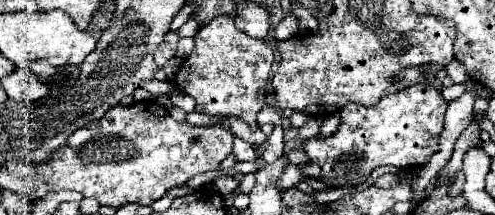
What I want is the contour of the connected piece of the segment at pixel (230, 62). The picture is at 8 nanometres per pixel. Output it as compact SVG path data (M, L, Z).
M218 17L196 33L196 47L184 59L176 81L196 101L196 111L212 117L236 117L258 123L256 115L266 105L266 85L274 63L274 49L264 39L252 39L234 27L230 17Z

